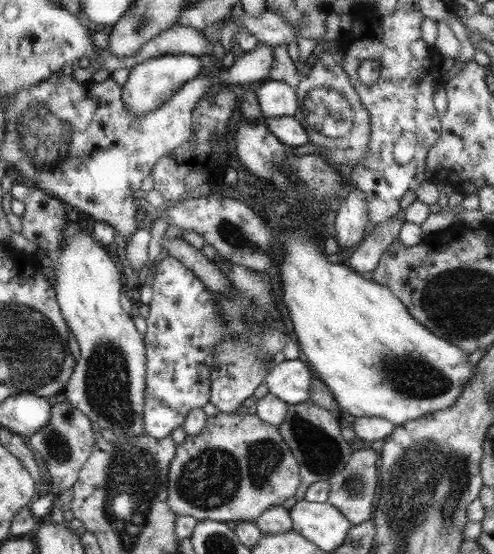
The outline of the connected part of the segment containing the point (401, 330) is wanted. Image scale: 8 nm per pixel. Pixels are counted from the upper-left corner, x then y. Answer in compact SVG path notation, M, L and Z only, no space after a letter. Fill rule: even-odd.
M284 229L283 239L281 239L281 249L284 249L284 256L281 256L281 265L277 264L277 273L279 273L279 289L281 293L281 305L287 309L289 319L293 325L295 337L297 337L298 349L306 357L307 365L315 371L316 376L327 386L332 393L333 399L337 402L341 411L345 415L357 417L382 417L393 422L394 425L403 424L409 420L419 419L421 416L428 415L447 408L455 403L456 397L460 396L464 385L472 379L472 373L475 367L467 363L467 353L464 353L460 346L453 345L452 342L445 341L444 338L437 337L426 326L423 326L408 312L406 306L399 300L396 294L388 286L381 285L380 282L367 281L361 275L349 271L343 264L333 265L325 259L323 252L319 253L313 241L307 235L299 235L297 229Z

